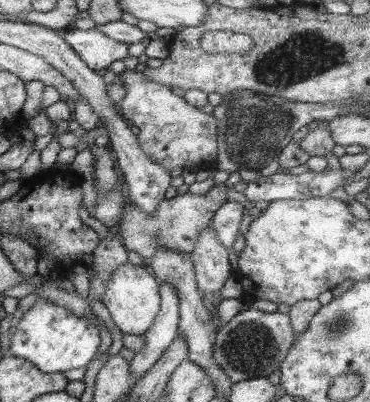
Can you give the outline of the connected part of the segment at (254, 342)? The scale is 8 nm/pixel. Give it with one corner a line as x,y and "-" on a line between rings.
246,309
224,323
214,335
214,363
220,365
222,375
234,385
244,379
268,379
288,355
296,333
290,327
290,317
284,313
262,313
258,309

